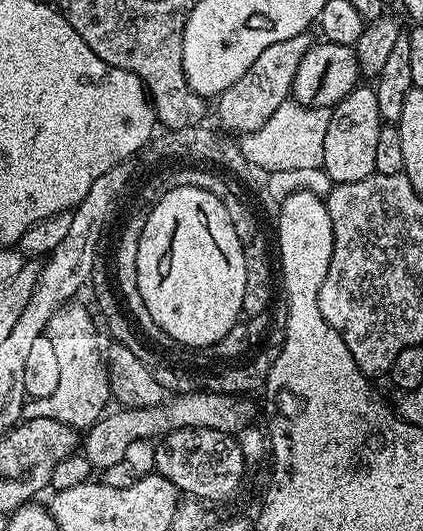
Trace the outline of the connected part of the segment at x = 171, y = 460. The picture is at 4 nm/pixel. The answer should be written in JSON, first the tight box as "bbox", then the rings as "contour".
{"bbox":[153,427,247,504],"contour":[[[202,427],[175,429],[156,440],[153,452],[156,474],[171,481],[171,485],[175,485],[182,496],[192,497],[197,501],[213,504],[220,499],[229,499],[240,489],[241,482],[245,479],[247,464],[243,449],[228,431]]]}

